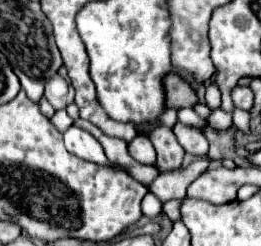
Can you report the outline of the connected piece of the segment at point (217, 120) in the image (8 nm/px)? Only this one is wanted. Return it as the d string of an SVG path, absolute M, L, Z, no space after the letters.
M221 108L213 110L207 120L217 132L227 130L233 124L232 113L225 112Z

